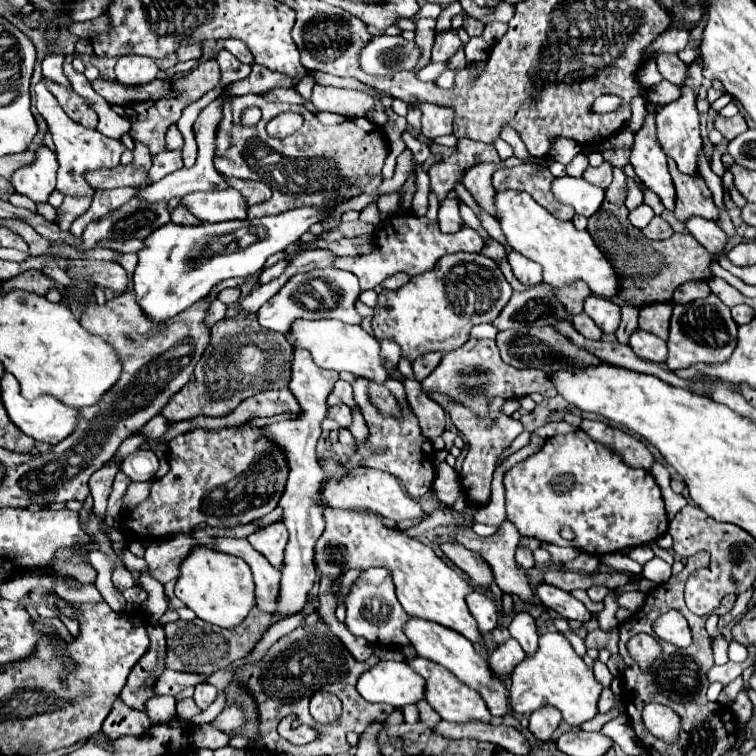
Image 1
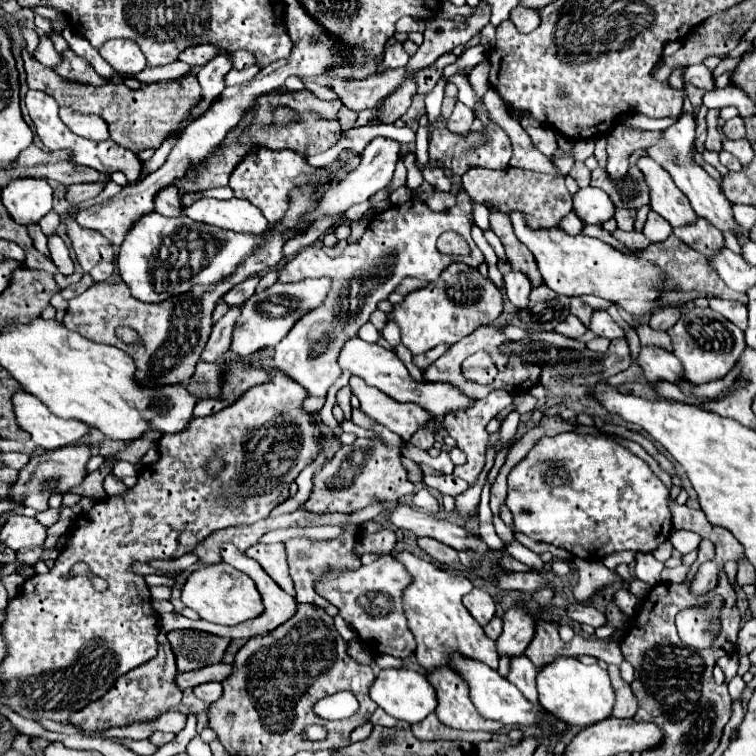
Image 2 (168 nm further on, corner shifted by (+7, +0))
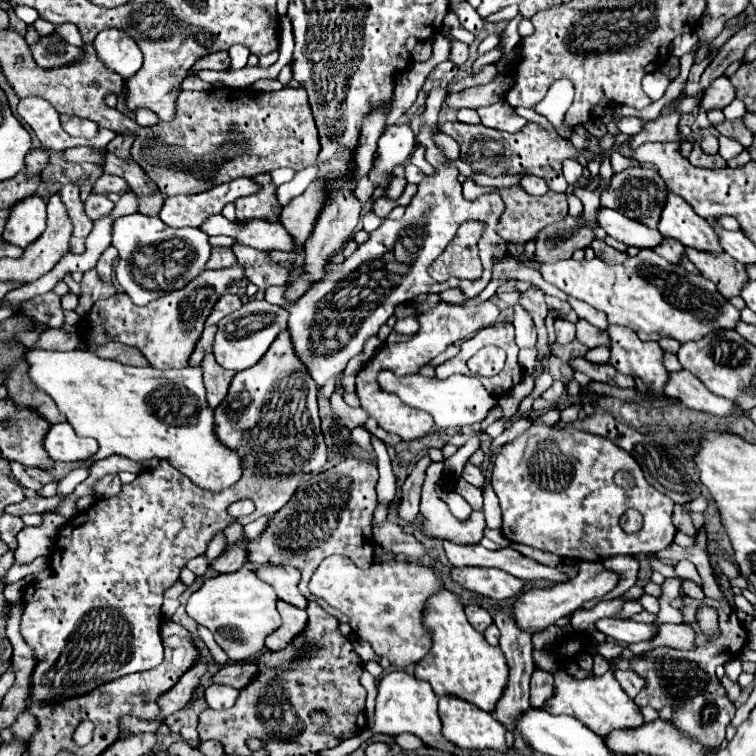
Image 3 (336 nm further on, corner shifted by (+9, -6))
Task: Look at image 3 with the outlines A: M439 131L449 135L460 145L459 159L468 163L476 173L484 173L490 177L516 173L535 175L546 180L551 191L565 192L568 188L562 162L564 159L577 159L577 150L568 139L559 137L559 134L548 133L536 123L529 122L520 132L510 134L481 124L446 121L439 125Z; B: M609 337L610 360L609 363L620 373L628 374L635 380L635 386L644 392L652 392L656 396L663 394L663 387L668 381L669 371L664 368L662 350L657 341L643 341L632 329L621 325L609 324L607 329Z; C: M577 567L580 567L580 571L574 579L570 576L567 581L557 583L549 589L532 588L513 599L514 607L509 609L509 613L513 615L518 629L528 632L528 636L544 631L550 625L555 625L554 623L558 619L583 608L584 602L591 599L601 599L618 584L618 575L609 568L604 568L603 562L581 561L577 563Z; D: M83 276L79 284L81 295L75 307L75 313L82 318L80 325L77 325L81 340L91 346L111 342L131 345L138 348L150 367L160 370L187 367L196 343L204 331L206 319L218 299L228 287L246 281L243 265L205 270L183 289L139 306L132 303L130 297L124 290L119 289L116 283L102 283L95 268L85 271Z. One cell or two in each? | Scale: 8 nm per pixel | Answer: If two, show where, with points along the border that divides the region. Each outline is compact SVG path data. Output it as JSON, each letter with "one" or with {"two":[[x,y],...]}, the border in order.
{"A":"one","B":"one","C":"one","D":{"two":[[120,289],[112,296],[99,299],[82,318]]}}

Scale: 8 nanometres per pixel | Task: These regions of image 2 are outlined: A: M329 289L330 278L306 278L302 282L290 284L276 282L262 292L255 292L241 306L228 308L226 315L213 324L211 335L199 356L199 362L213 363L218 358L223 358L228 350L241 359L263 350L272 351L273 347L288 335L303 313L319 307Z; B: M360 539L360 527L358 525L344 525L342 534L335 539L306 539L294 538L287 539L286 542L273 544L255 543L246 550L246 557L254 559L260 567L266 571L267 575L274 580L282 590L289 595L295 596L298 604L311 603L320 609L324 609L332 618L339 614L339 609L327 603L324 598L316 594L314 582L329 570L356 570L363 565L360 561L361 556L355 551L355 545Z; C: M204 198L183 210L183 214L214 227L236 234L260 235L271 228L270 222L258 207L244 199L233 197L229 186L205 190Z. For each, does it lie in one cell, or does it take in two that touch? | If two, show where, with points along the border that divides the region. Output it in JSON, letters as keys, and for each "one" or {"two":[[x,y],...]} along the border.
{"A":{"two":[[241,306],[238,316],[233,322],[229,349]]},"B":{"two":[[284,542],[288,571],[294,585],[295,596]]},"C":{"two":[[204,197],[215,197],[218,199],[233,197]]}}

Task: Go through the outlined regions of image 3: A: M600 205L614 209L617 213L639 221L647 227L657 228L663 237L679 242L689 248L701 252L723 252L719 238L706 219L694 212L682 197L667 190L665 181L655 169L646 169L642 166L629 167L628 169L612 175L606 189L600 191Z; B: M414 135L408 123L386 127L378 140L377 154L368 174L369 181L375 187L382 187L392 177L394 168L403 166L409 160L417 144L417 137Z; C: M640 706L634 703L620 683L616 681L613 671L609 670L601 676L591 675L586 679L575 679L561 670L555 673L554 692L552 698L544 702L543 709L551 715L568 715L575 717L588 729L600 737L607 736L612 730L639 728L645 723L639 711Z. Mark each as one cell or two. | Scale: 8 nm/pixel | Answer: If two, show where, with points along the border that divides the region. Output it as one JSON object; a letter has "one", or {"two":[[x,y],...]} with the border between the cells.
{"A":{"two":[[667,190],[666,199],[657,221],[657,227]]},"B":"one","C":"one"}

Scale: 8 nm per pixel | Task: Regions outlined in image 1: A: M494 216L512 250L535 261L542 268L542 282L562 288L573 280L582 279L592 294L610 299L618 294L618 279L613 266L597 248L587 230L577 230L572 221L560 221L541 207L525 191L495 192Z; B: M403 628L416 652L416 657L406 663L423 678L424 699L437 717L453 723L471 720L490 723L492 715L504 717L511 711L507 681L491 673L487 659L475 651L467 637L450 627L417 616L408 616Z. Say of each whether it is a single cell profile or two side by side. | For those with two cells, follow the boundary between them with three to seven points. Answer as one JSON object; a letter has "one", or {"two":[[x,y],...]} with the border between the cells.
{"A":"one","B":{"two":[[416,656],[423,656],[438,662],[460,680],[468,684],[484,700],[491,715]]}}

